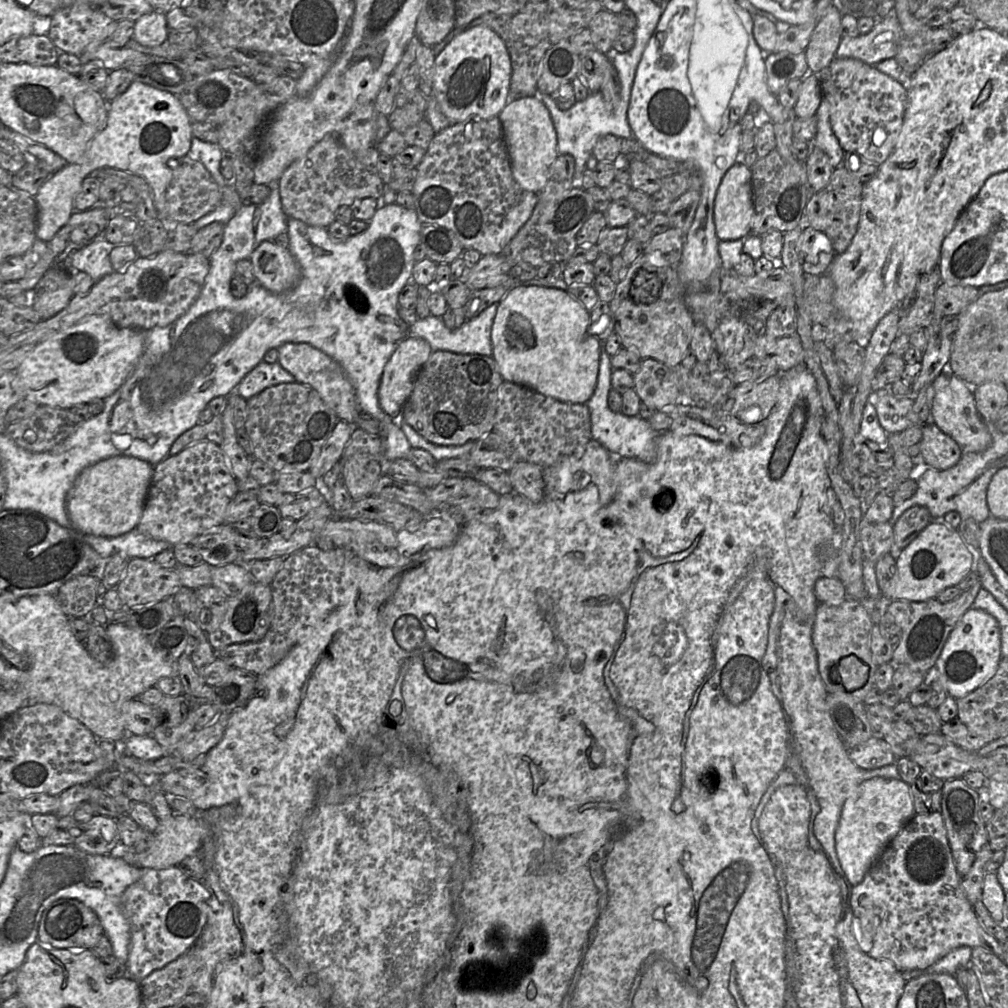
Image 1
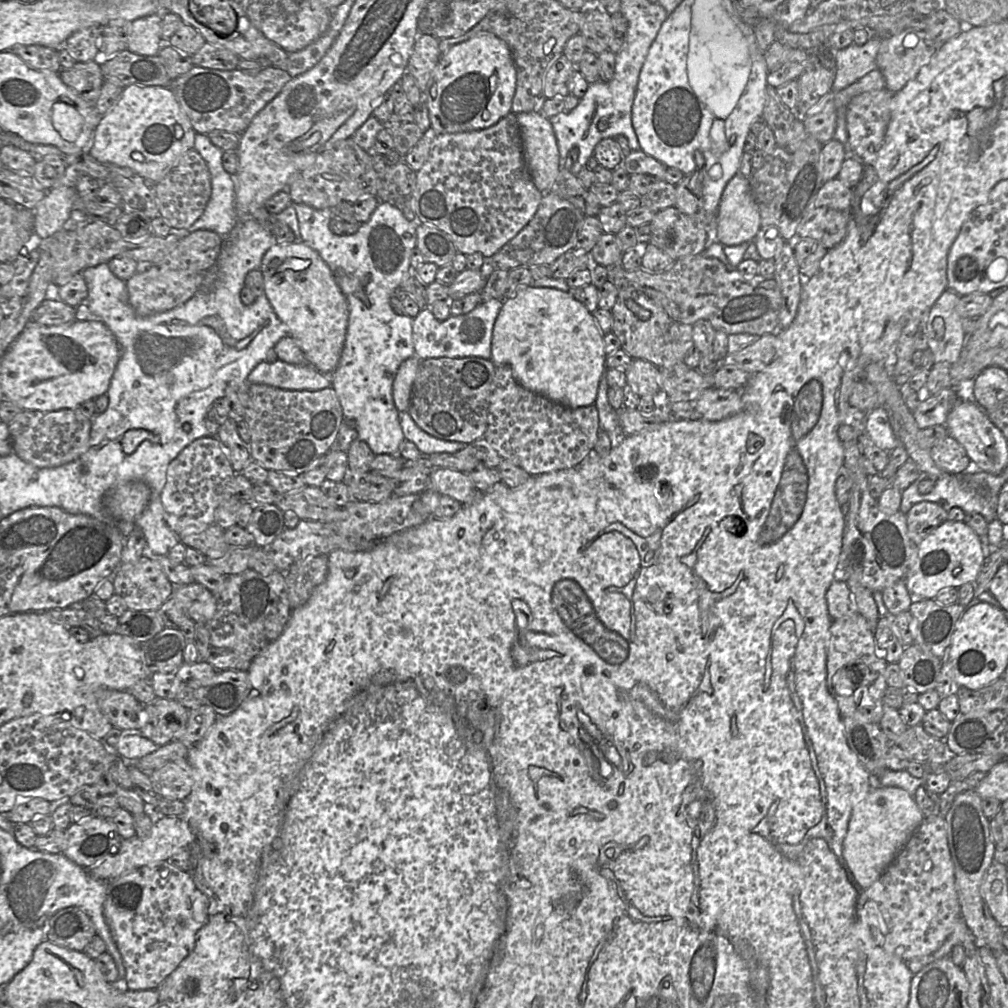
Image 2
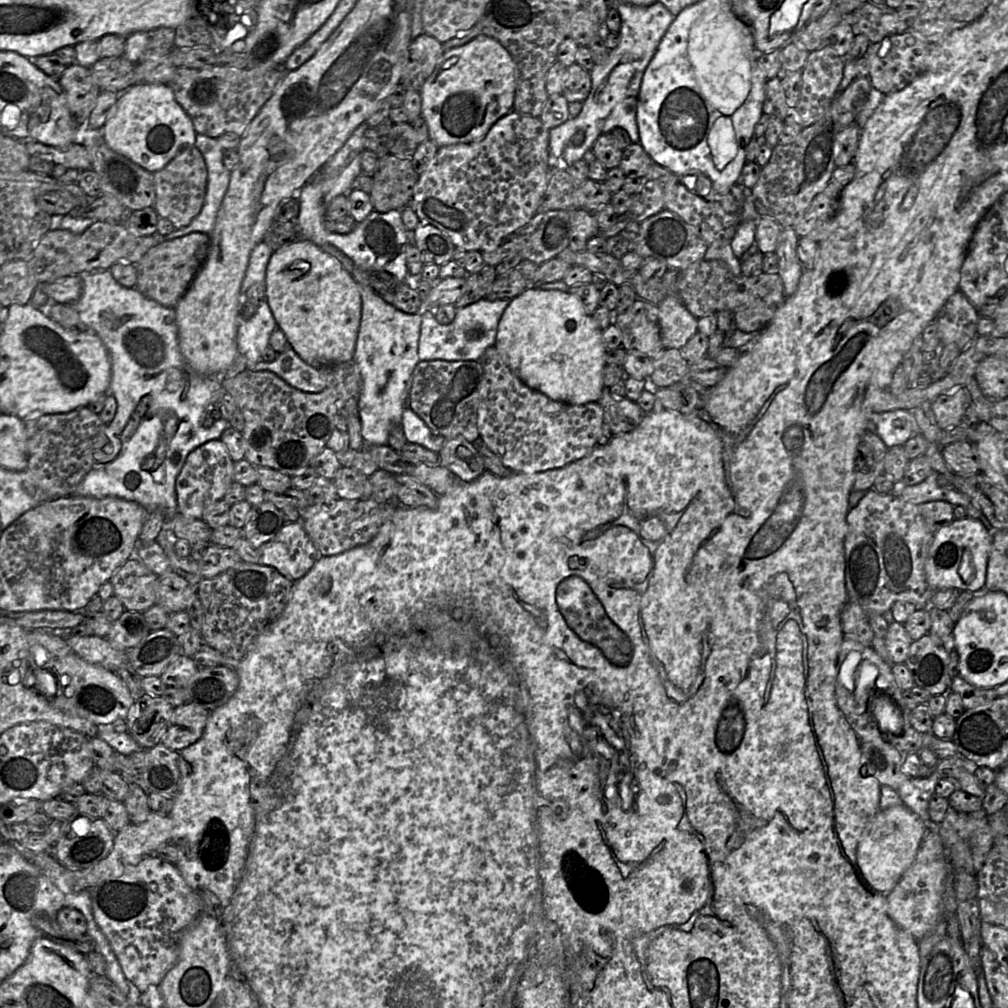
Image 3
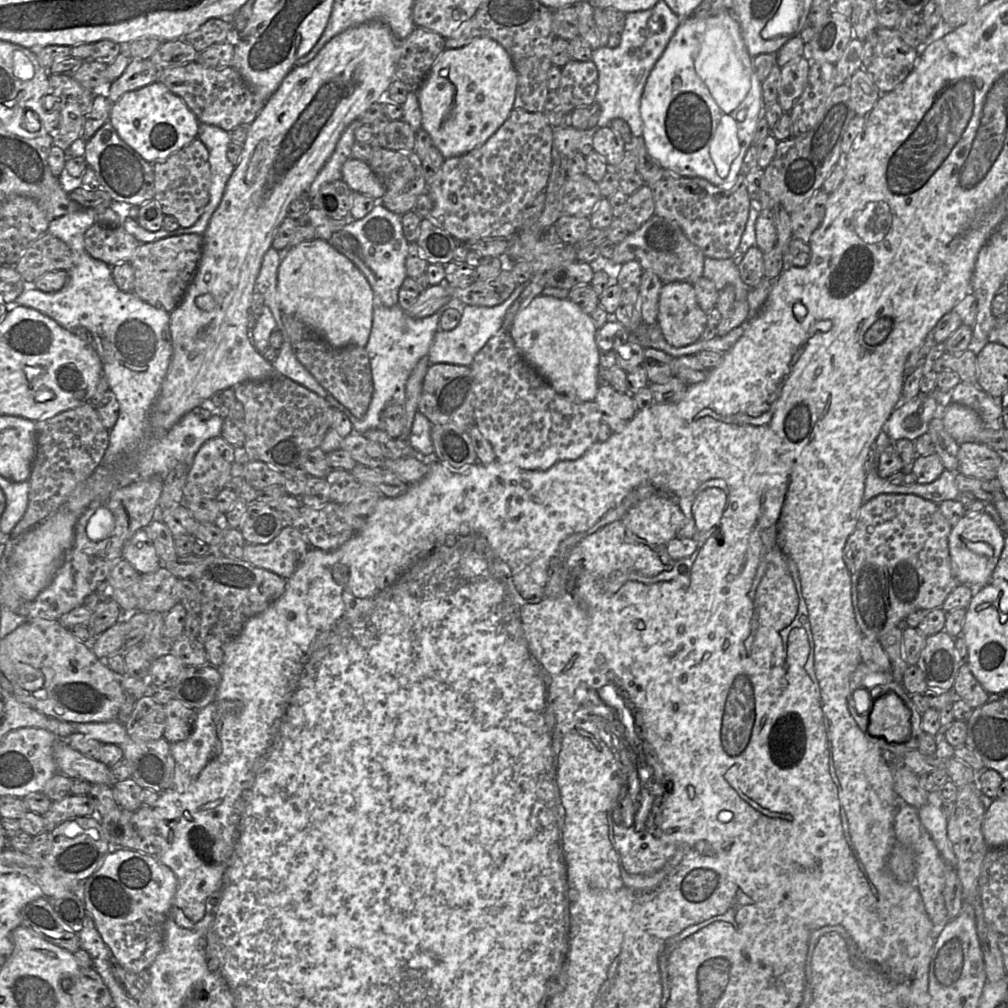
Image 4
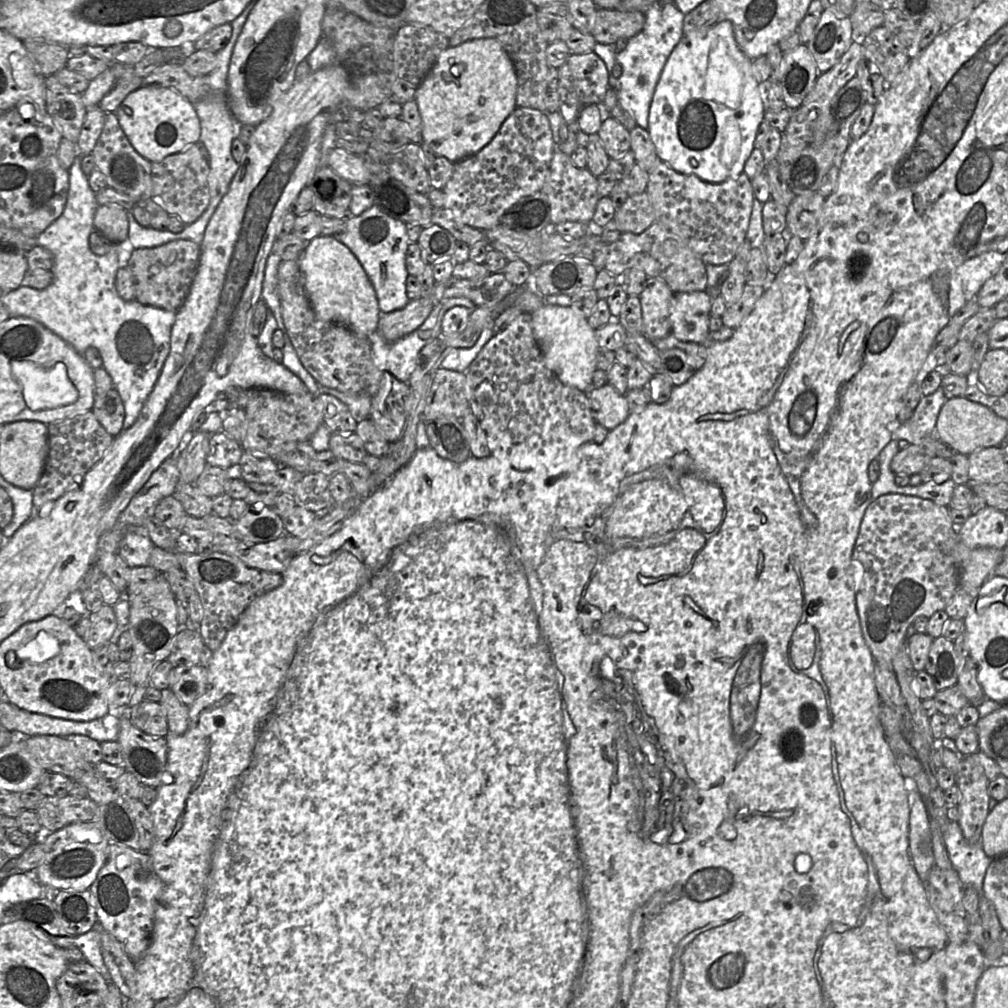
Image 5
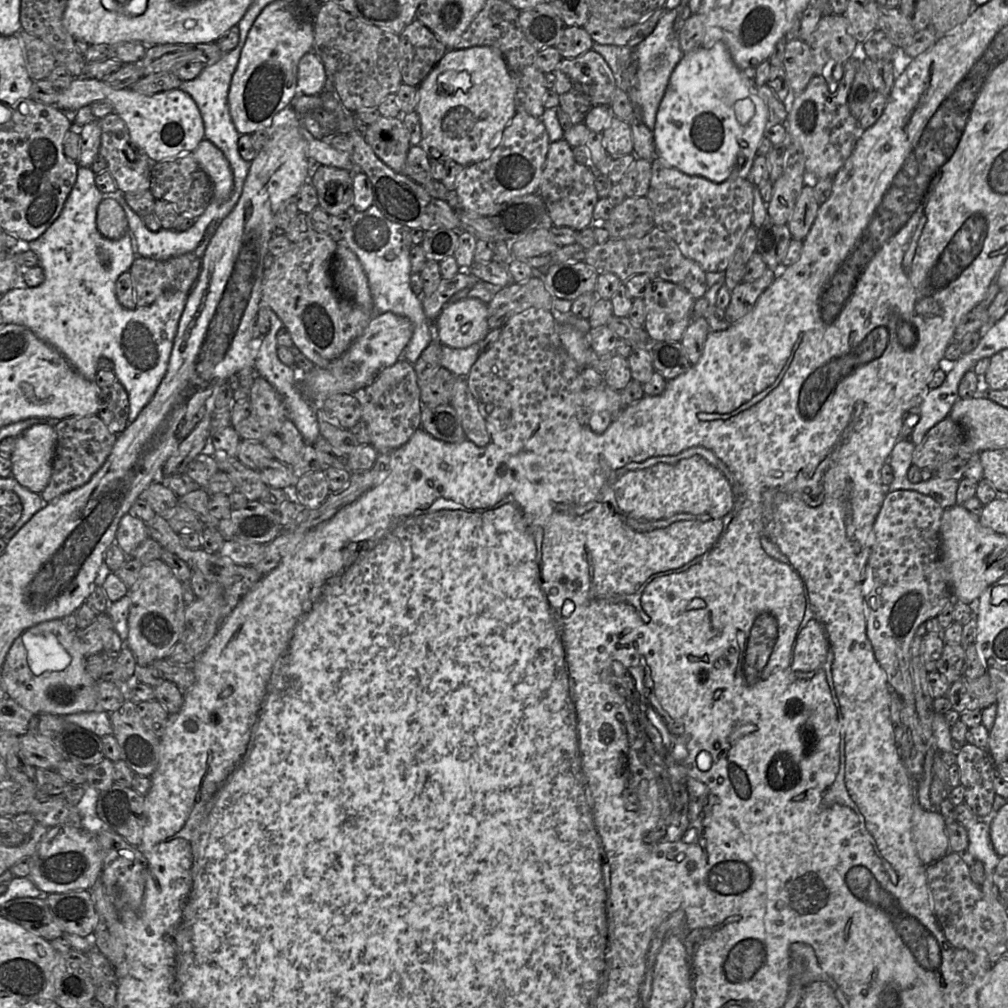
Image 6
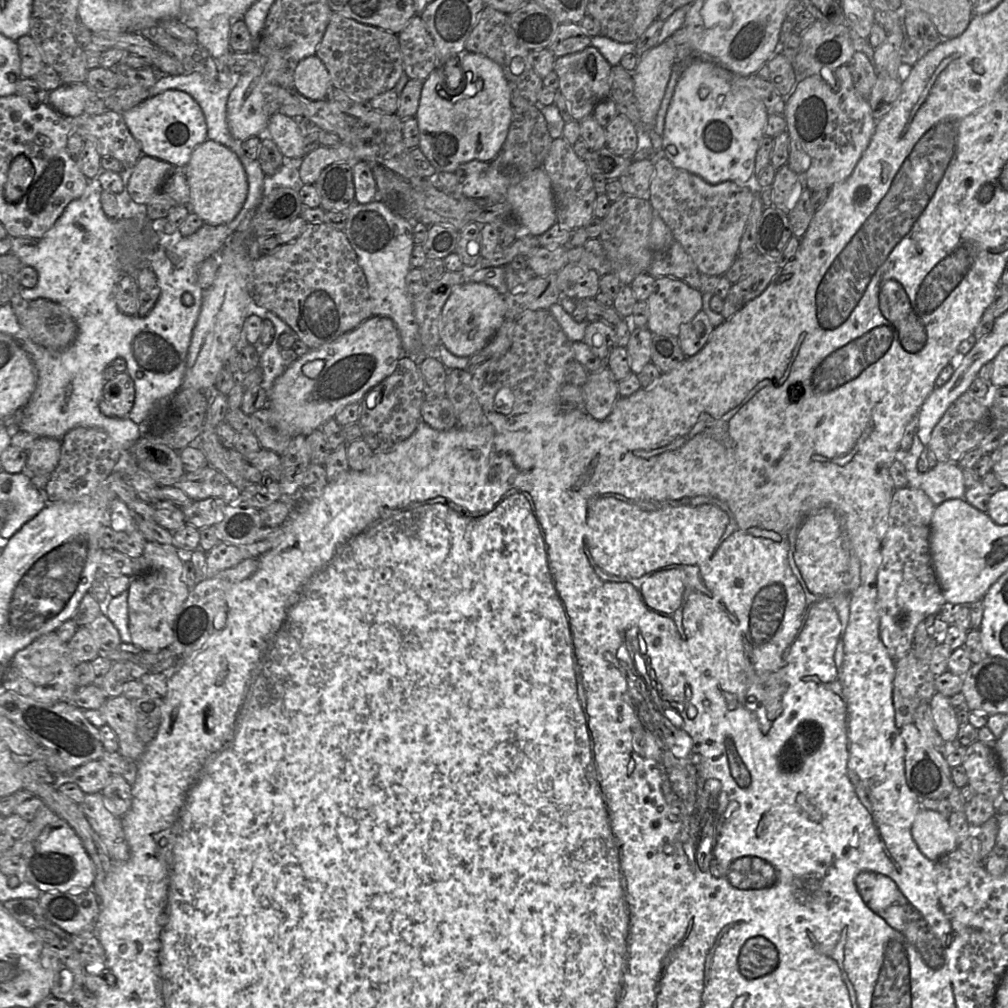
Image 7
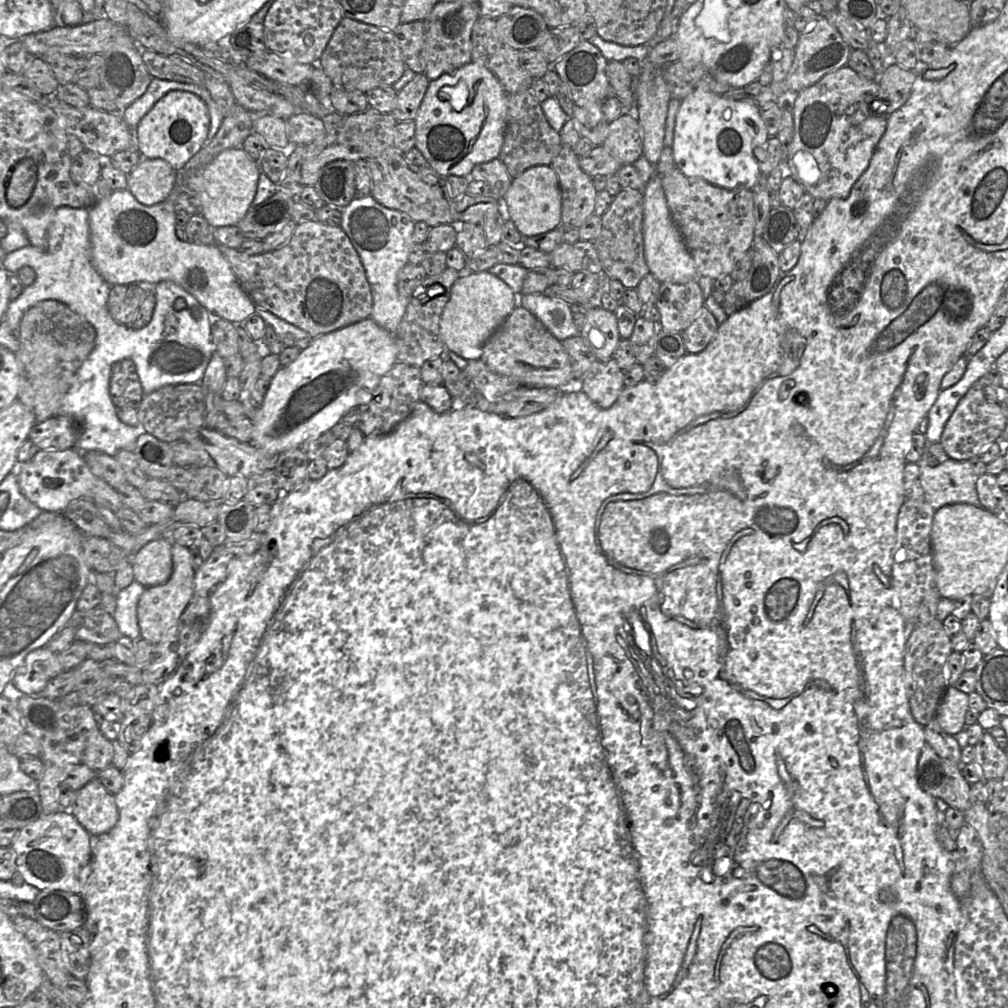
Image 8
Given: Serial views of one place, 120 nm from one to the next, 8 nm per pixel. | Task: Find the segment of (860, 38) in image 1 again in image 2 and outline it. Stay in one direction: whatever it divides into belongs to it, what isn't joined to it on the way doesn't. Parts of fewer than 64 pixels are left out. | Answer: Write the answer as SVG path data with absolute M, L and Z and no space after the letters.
M871 36L862 46L851 44L836 51L836 76L832 91L838 92L878 69L876 57L883 38Z

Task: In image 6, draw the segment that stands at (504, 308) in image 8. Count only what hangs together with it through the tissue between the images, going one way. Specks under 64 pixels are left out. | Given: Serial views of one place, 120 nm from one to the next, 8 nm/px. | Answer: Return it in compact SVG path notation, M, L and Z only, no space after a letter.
M477 298L447 304L434 323L436 339L451 348L481 342L489 331L487 304Z

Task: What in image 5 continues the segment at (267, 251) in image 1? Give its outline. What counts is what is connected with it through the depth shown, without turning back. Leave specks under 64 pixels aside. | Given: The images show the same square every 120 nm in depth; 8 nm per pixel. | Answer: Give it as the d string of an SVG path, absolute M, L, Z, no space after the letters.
M320 235L307 243L298 263L306 295L316 315L370 340L378 329L382 313L374 287L351 250L333 236Z

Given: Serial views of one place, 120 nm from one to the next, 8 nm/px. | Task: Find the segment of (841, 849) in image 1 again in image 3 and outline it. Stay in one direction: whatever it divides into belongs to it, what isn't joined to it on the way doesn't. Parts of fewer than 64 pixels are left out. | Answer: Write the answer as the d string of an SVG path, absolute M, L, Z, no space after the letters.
M904 804L878 811L867 826L856 854L860 873L870 888L882 894L888 894L894 889L914 862L927 831L926 826L930 828Z

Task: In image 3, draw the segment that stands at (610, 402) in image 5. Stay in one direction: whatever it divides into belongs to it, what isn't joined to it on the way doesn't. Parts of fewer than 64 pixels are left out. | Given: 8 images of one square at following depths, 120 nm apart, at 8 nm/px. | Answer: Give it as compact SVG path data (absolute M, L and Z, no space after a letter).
M604 387L601 398L597 402L603 409L603 423L609 425L613 436L632 431L645 415L636 402L625 396L623 398L613 397L607 387Z

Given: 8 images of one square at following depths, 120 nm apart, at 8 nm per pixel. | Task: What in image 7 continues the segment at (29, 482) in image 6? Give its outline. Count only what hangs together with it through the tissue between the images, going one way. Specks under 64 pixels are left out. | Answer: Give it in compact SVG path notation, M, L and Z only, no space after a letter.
M38 437L28 451L26 471L31 475L51 475L58 465L61 441Z

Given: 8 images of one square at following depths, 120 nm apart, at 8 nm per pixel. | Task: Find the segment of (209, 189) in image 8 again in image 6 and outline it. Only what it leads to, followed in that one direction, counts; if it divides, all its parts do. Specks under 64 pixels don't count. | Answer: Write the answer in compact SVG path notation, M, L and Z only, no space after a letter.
M203 139L192 155L211 181L213 199L226 200L232 192L234 179L223 152L209 140Z

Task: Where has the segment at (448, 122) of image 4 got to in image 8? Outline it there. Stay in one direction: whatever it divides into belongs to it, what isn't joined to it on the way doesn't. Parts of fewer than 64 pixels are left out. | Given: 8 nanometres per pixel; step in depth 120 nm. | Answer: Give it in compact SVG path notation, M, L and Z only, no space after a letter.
M471 61L453 73L429 82L415 120L415 148L442 178L469 178L473 168L499 158L508 122L508 96L497 77L486 67Z

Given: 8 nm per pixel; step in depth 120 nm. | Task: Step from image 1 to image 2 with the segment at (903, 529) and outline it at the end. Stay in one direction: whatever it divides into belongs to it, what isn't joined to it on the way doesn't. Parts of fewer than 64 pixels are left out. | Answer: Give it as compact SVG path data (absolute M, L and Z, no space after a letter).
M923 501L915 504L906 513L906 517L911 538L918 545L925 537L947 520L948 511L938 503Z

